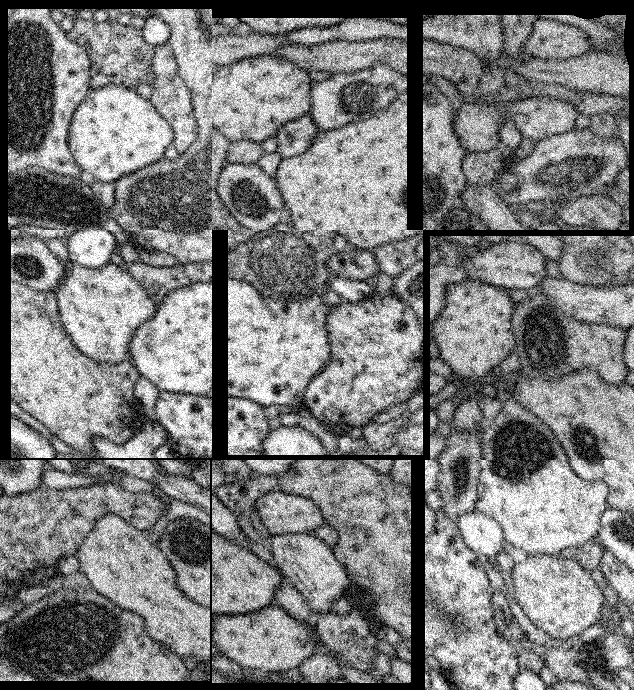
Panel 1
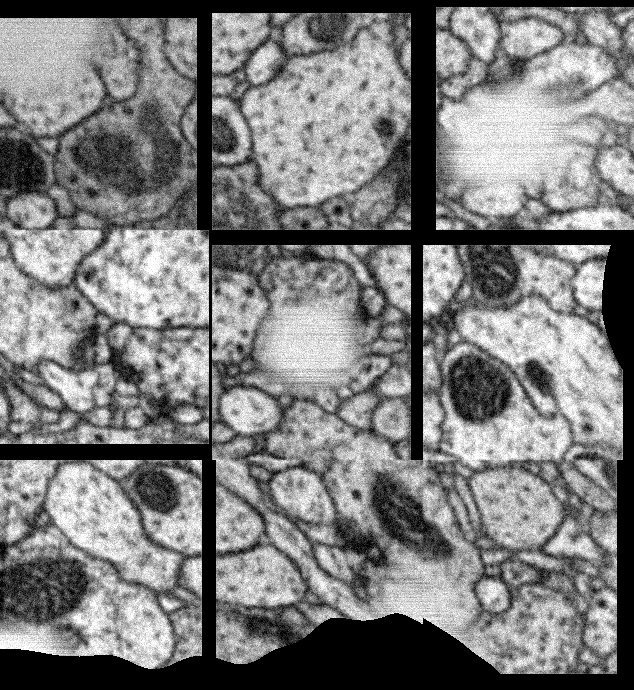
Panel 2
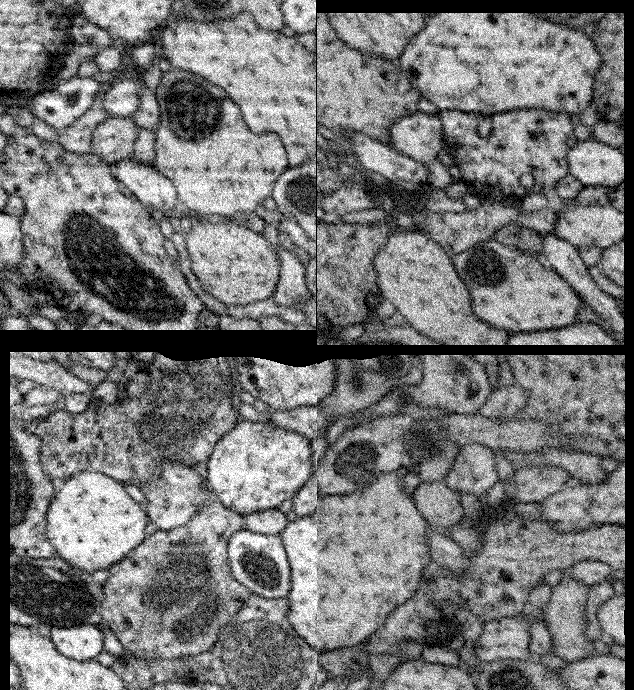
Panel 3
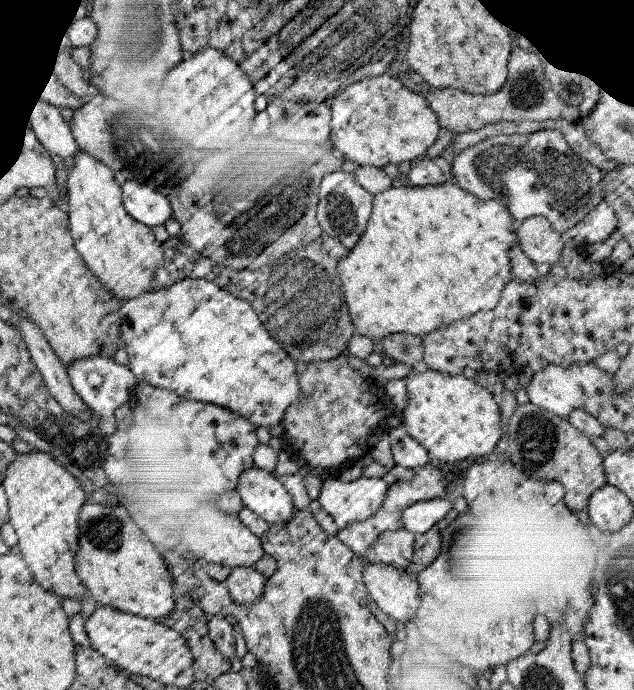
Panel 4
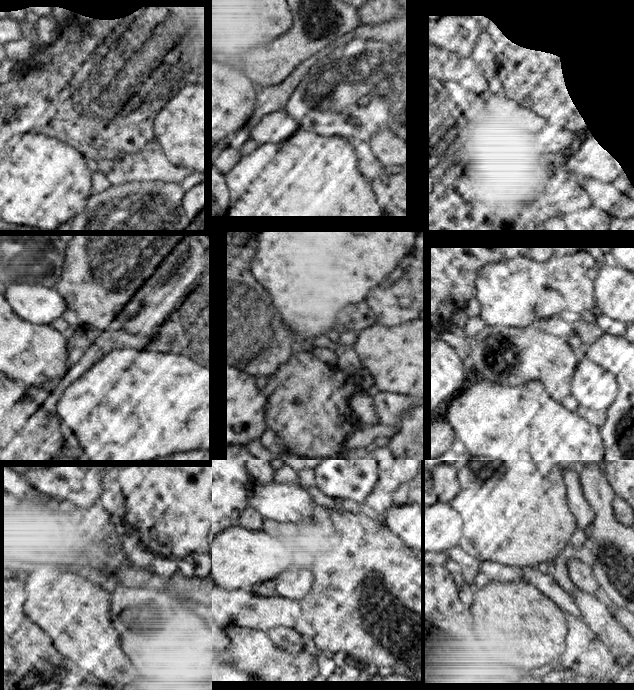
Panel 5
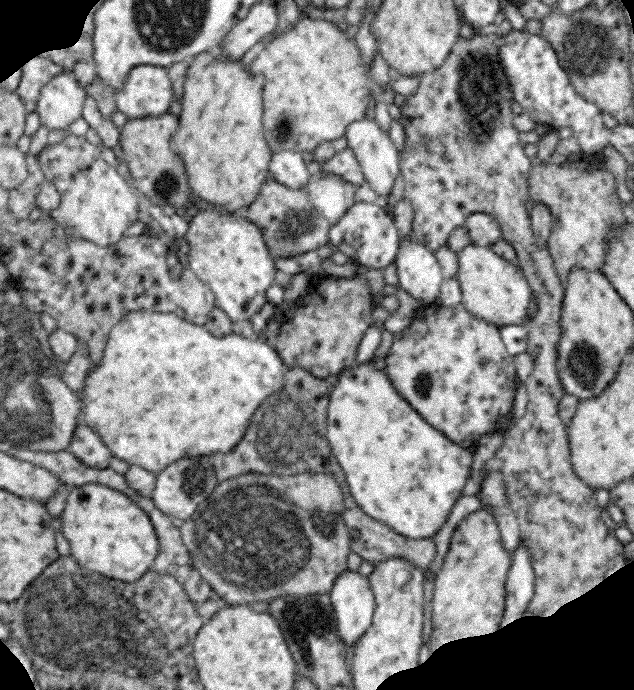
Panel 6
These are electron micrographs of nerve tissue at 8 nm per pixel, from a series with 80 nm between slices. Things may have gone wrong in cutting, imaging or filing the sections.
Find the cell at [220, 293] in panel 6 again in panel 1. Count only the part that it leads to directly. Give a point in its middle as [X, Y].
[474, 334]

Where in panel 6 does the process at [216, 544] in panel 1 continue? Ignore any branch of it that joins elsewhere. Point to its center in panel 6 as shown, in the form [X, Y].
[598, 329]

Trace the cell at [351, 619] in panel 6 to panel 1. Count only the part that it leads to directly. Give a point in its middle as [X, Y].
[91, 246]

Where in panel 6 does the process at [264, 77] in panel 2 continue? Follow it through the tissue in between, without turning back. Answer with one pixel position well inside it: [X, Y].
[87, 445]

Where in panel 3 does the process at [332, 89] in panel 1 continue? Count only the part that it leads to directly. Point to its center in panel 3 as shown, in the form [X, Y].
[353, 462]

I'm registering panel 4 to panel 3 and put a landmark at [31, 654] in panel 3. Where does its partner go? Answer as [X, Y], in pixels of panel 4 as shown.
[95, 197]

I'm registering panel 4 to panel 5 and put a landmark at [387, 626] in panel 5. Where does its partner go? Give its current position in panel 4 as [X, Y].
[314, 661]

